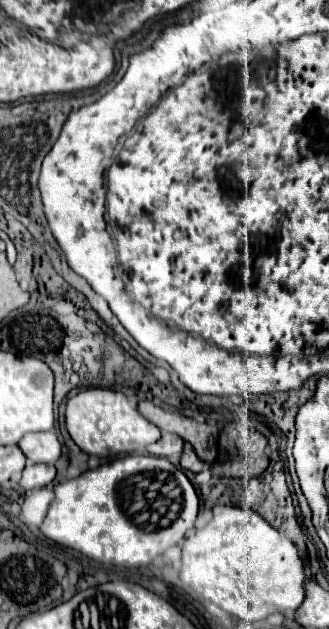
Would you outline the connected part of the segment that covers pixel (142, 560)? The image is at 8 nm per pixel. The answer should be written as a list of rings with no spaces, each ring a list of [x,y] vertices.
[[[129,454],[119,456],[95,470],[87,470],[73,480],[55,486],[55,500],[41,524],[41,532],[63,546],[75,548],[81,554],[113,566],[141,568],[161,556],[167,548],[175,546],[189,528],[195,526],[199,512],[199,496],[189,478],[175,468],[167,458]]]

